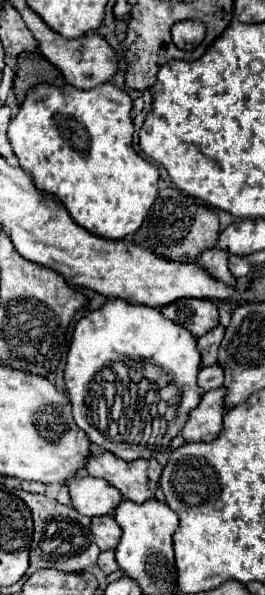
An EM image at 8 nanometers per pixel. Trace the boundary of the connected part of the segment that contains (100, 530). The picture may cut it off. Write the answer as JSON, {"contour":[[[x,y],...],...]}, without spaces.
{"contour":[[[104,515],[104,517],[94,517],[92,519],[92,533],[94,533],[94,541],[96,545],[106,551],[106,549],[114,549],[120,541],[120,525],[114,521],[112,515]]]}

